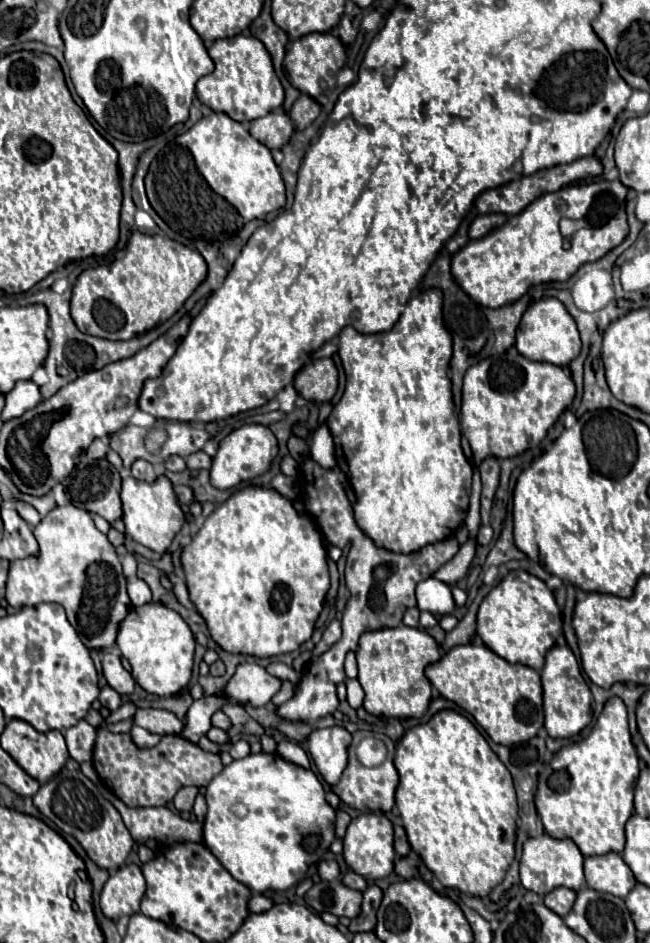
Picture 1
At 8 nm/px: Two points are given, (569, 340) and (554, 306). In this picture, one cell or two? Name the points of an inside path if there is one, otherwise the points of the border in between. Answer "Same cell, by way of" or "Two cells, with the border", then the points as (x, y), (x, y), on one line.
Same cell, by way of (559, 325)

